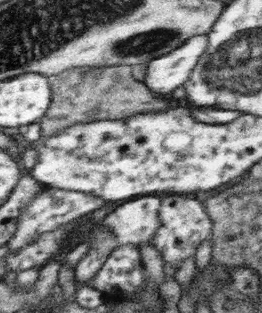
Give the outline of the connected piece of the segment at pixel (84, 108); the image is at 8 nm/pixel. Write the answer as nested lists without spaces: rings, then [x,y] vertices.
[[[131,65],[107,66],[94,68],[83,79],[61,76],[59,83],[53,85],[53,105],[49,108],[49,115],[41,119],[42,136],[54,136],[65,131],[77,122],[94,122],[97,120],[128,118],[145,112],[167,111],[171,107],[187,108],[191,106],[190,100],[165,99],[162,94],[151,91],[144,82],[139,82],[132,75]]]

